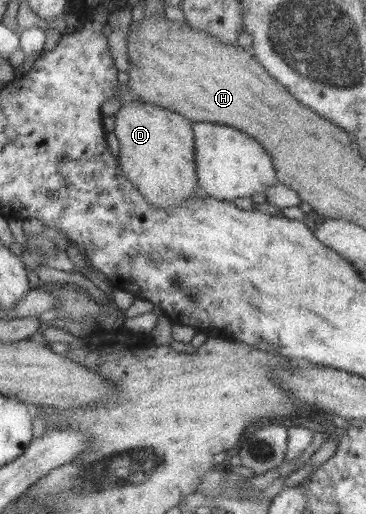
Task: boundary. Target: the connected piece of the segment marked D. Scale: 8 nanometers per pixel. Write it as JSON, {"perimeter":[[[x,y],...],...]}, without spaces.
{"perimeter":[[[132,101],[122,105],[116,113],[112,132],[118,140],[118,163],[122,173],[130,183],[133,183],[140,195],[150,201],[156,209],[174,209],[176,205],[197,197],[200,194],[196,180],[196,164],[194,164],[193,122],[185,117],[164,109],[160,105],[152,105],[144,101]]]}

